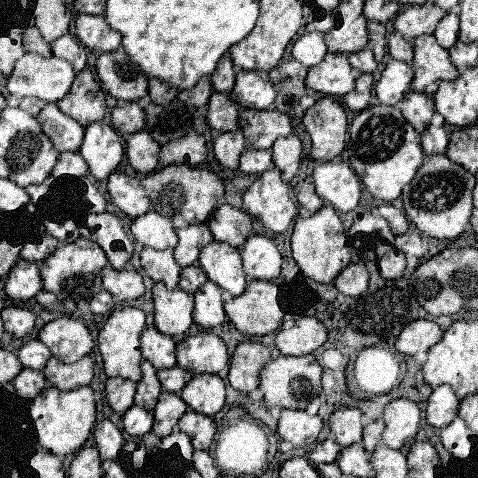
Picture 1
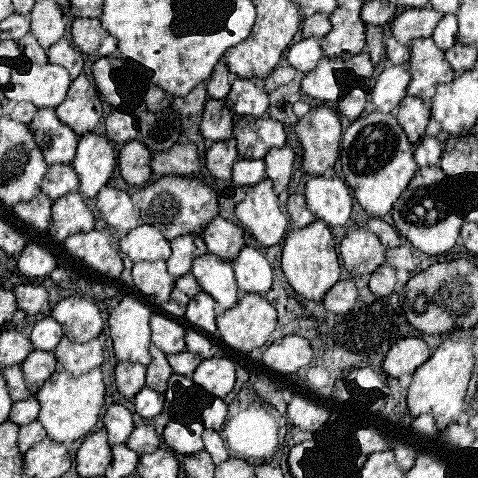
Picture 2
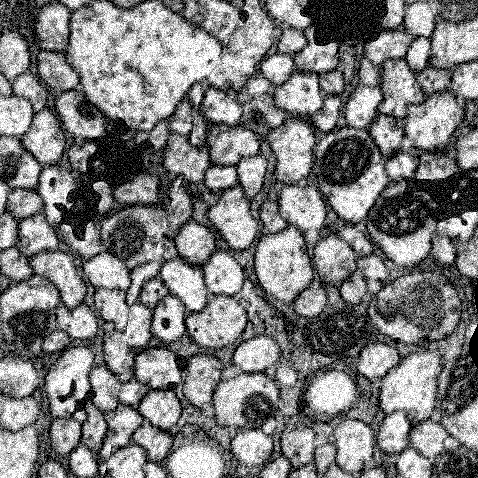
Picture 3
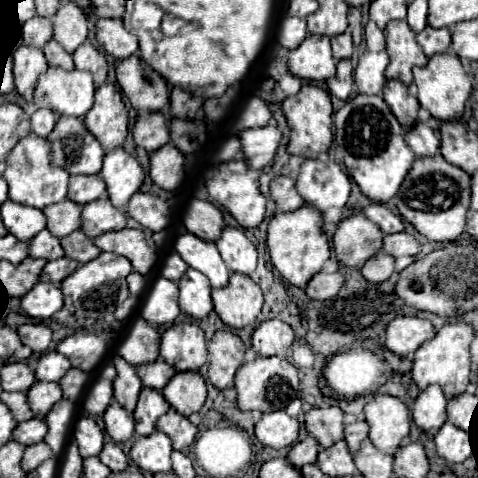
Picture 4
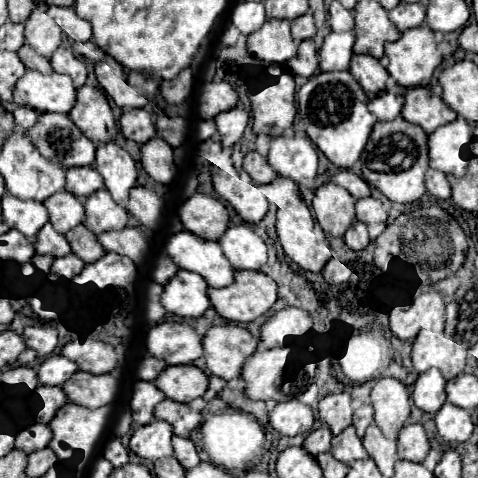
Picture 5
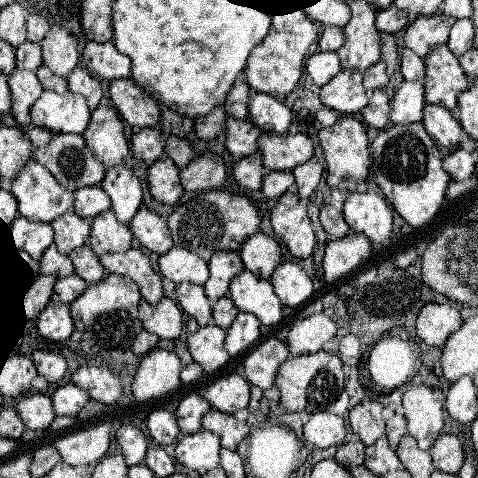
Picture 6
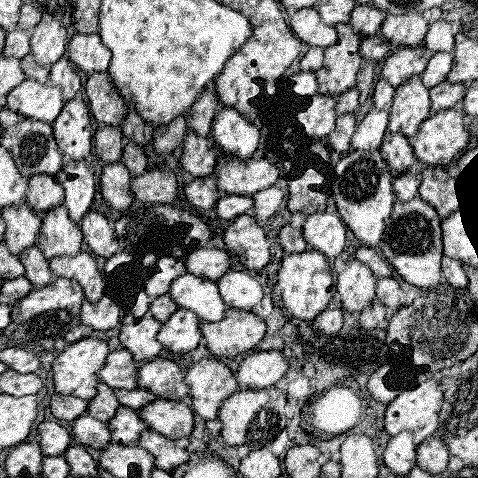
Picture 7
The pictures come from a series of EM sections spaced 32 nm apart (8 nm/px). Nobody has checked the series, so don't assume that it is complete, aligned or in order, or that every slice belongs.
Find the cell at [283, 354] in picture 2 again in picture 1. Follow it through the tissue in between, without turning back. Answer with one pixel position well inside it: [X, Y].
[308, 335]

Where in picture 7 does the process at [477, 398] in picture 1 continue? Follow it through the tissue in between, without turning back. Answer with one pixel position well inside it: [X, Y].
[433, 456]

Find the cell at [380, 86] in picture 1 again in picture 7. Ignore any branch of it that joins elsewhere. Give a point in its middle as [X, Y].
[369, 134]

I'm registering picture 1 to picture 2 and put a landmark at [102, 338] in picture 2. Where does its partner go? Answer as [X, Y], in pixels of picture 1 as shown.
[91, 357]

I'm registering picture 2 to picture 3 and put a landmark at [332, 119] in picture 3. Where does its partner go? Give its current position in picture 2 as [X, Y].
[359, 105]

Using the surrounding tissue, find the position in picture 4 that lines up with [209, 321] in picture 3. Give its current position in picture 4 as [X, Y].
[232, 298]

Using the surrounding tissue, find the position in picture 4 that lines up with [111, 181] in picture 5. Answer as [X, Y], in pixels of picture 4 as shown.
[113, 189]

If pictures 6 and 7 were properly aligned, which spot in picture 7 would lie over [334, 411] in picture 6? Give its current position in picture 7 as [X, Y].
[273, 449]

